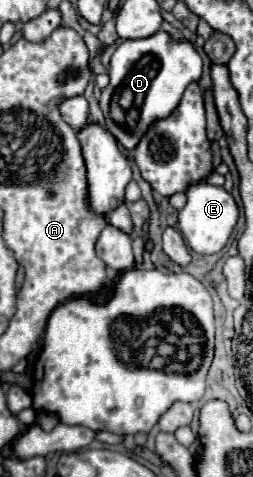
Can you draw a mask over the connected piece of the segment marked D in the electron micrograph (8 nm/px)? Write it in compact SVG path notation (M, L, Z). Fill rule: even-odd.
M162 30L142 40L124 40L110 58L110 84L100 94L100 110L108 132L122 148L134 150L152 122L162 120L176 110L186 86L196 82L200 74L202 58L188 40L176 42Z

